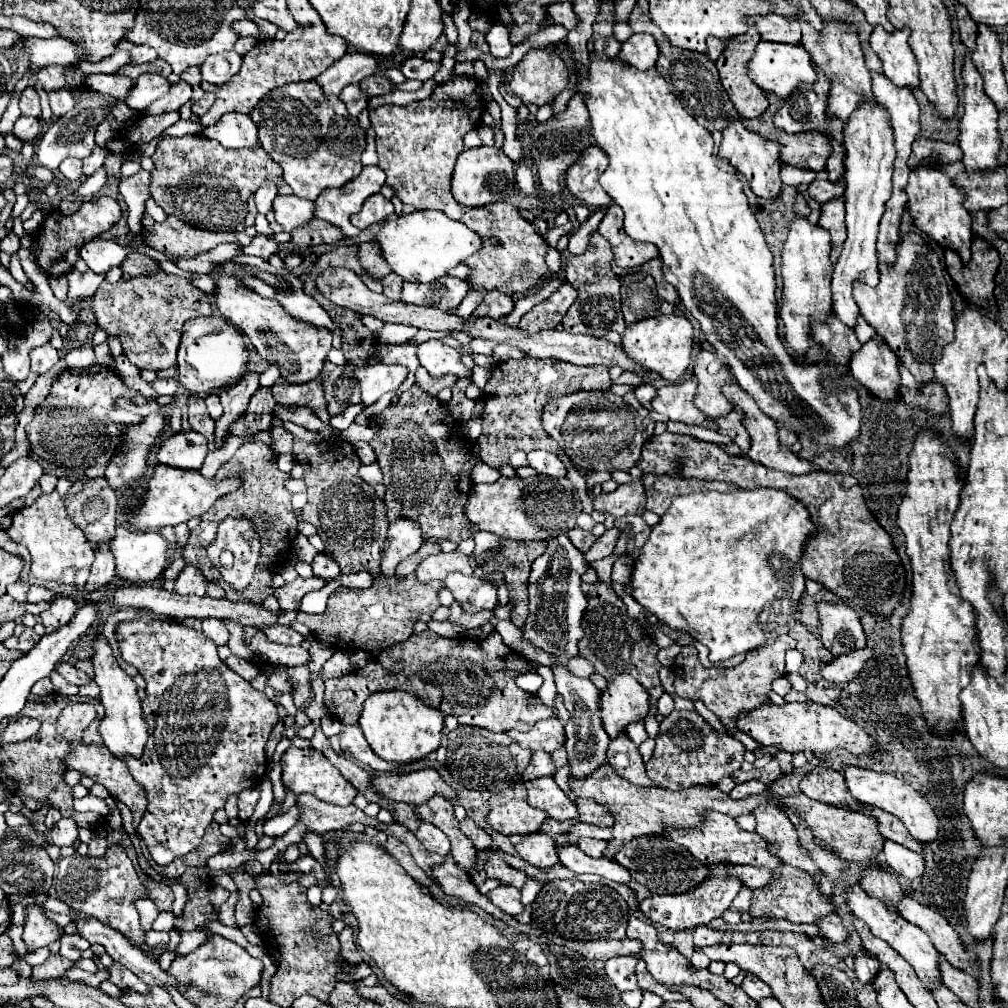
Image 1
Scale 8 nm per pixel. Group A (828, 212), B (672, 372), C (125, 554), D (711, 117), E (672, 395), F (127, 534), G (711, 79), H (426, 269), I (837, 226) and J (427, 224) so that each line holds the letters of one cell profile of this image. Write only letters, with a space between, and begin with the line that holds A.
A I
B
C F
D G
E
H J

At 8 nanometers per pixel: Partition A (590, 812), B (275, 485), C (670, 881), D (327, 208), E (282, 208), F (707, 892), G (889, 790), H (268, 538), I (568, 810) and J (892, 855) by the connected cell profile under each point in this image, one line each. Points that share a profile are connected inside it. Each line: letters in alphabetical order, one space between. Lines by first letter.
A
B H
C
D
E
F
G
I
J

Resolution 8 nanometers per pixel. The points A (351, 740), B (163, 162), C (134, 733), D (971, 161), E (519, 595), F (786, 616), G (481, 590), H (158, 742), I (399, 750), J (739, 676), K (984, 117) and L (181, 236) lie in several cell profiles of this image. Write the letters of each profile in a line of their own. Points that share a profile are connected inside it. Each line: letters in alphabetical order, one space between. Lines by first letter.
A
B
C
D K
E
F
G
H
I
J
L

